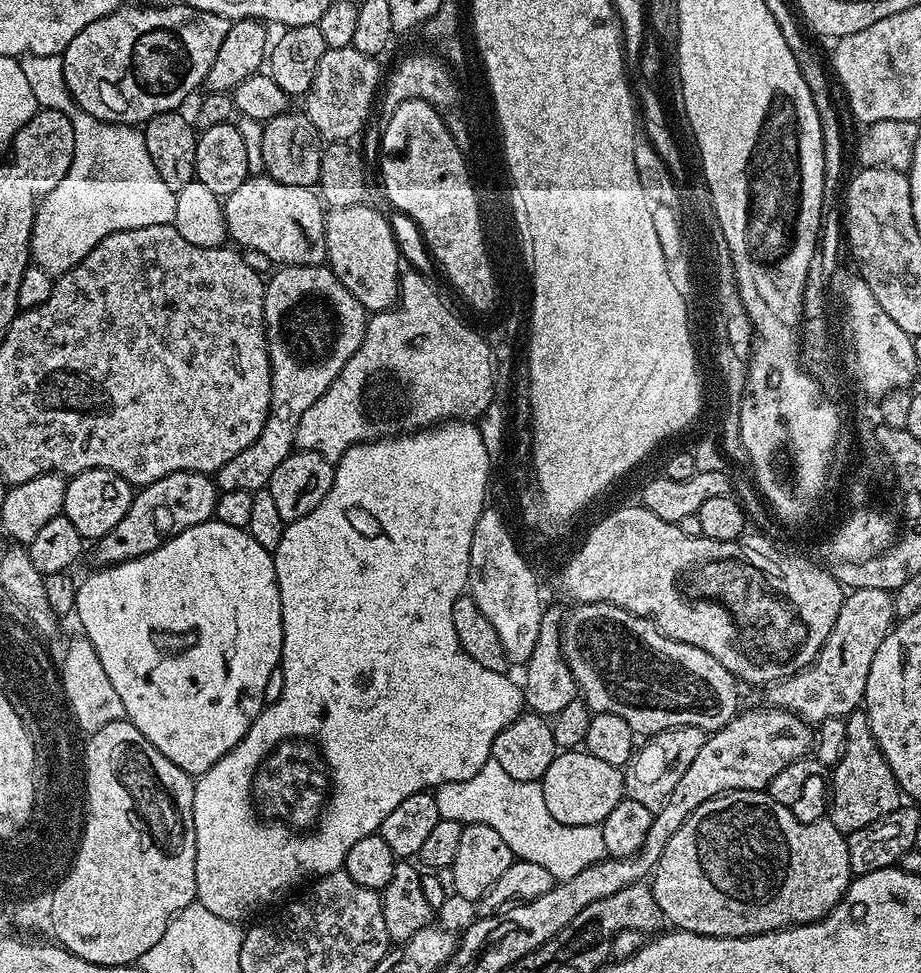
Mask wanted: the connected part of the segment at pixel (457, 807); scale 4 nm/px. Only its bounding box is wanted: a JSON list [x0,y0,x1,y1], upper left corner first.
[434,758,606,882]

